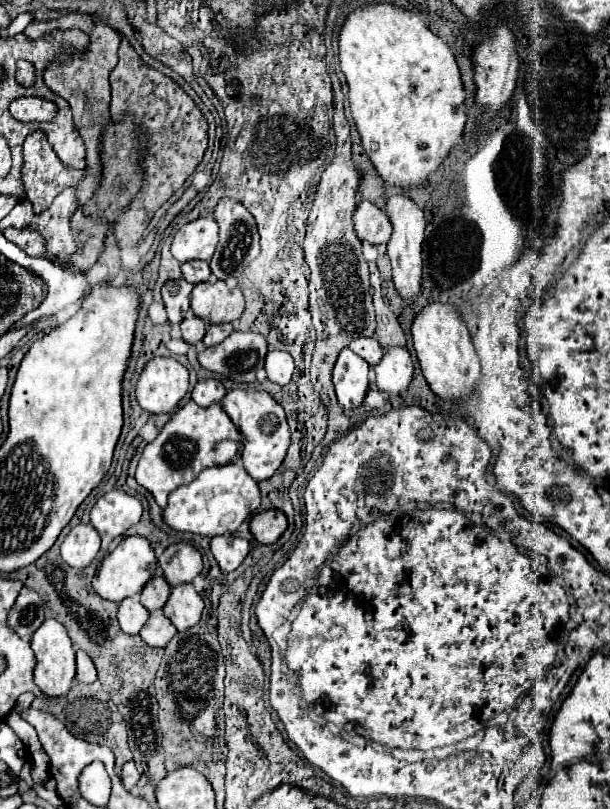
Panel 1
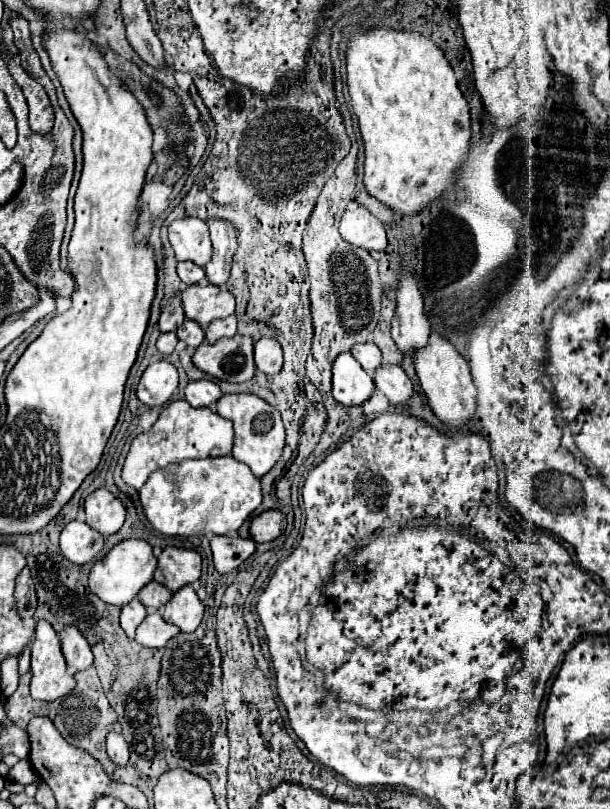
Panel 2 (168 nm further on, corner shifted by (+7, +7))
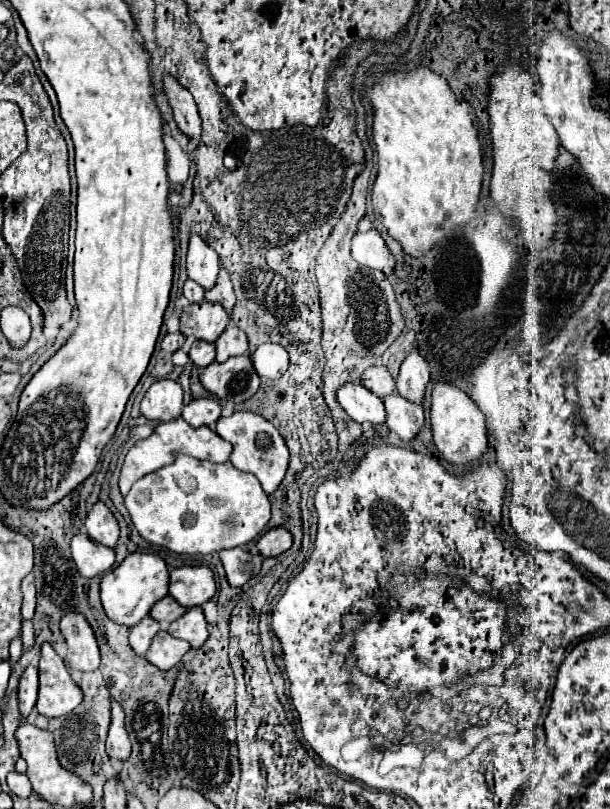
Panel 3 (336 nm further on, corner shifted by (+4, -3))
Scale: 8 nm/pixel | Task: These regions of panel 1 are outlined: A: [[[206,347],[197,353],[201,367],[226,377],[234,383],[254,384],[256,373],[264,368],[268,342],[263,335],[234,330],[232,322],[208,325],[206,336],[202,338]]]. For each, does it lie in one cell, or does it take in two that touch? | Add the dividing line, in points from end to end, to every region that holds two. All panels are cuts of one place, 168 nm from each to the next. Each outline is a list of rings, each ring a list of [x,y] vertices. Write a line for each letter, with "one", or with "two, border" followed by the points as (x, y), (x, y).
A: two, border (234, 331), (218, 344), (206, 348)

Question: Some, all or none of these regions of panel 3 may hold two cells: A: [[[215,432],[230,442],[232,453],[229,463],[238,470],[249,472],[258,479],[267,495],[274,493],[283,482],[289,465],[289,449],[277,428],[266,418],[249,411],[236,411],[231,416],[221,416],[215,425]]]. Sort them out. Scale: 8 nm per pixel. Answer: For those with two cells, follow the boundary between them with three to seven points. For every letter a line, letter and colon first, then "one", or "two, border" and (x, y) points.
A: one

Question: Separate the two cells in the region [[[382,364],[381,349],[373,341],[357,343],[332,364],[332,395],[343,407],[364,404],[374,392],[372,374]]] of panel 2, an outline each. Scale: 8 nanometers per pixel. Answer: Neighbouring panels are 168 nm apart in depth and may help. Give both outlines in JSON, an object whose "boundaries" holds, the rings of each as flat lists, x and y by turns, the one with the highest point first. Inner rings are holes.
{"boundaries":[[[367,341,364,343,357,343,350,349,355,360,359,362,359,365,365,369,365,372,372,375,375,373,375,369,382,364,381,349,374,344,373,341]],[[343,351,335,358,332,364,332,395,339,405,363,405,375,388,372,375,365,372,351,351]]]}

